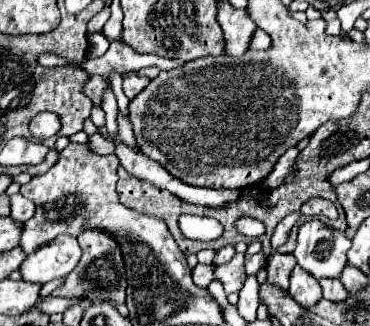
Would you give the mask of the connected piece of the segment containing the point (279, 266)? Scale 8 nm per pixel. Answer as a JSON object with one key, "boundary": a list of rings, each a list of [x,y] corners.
{"boundary":[[[277,251],[271,253],[269,261],[267,261],[267,277],[271,279],[271,283],[287,289],[289,287],[289,275],[293,271],[293,267],[297,265],[295,257],[289,253],[289,255],[281,255]]]}

